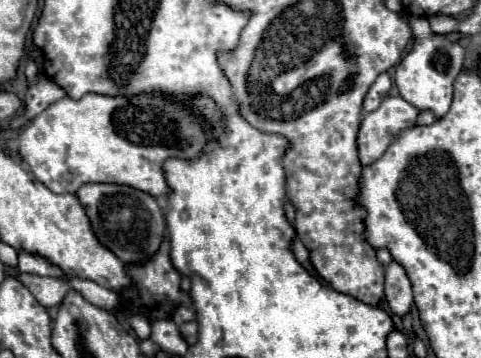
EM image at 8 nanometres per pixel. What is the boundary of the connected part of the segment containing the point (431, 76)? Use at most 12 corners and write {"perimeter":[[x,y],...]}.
{"perimeter":[[409,17],[417,43],[397,65],[399,95],[441,119],[465,49]]}

